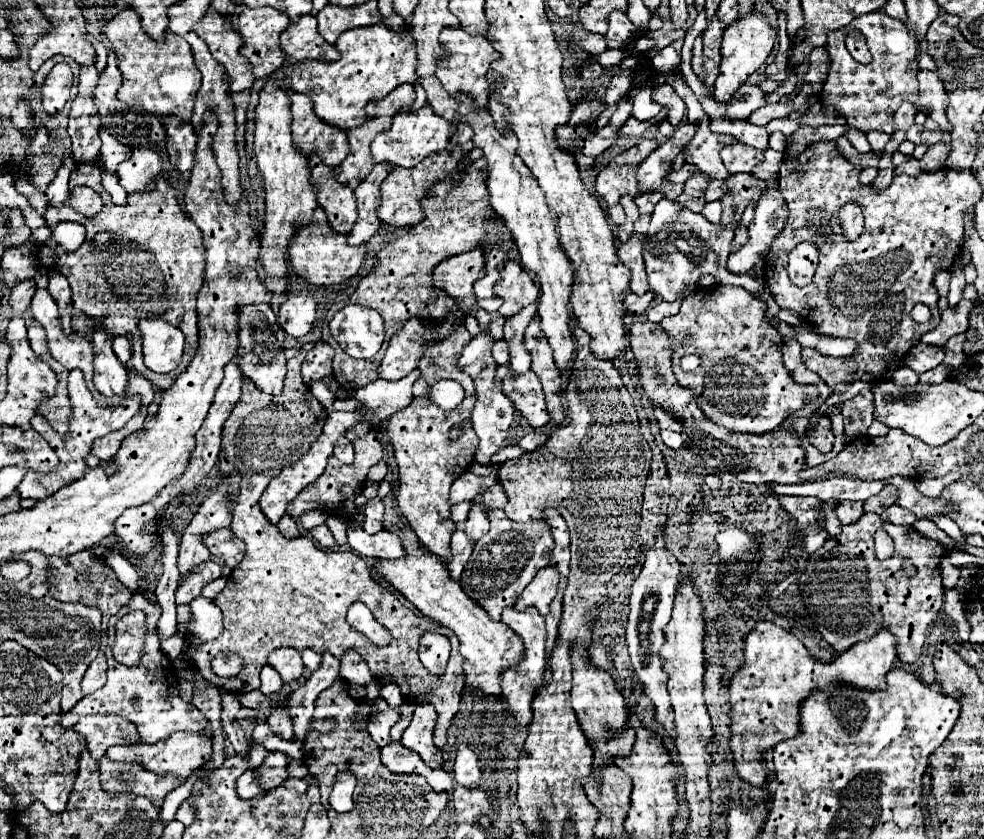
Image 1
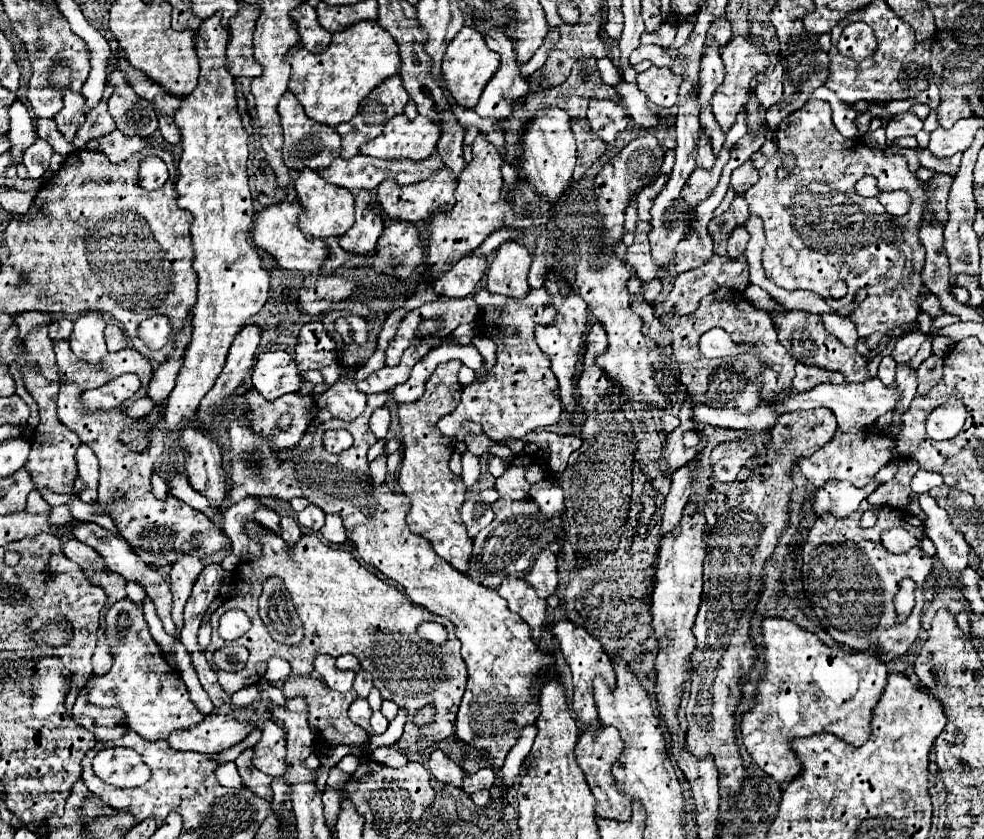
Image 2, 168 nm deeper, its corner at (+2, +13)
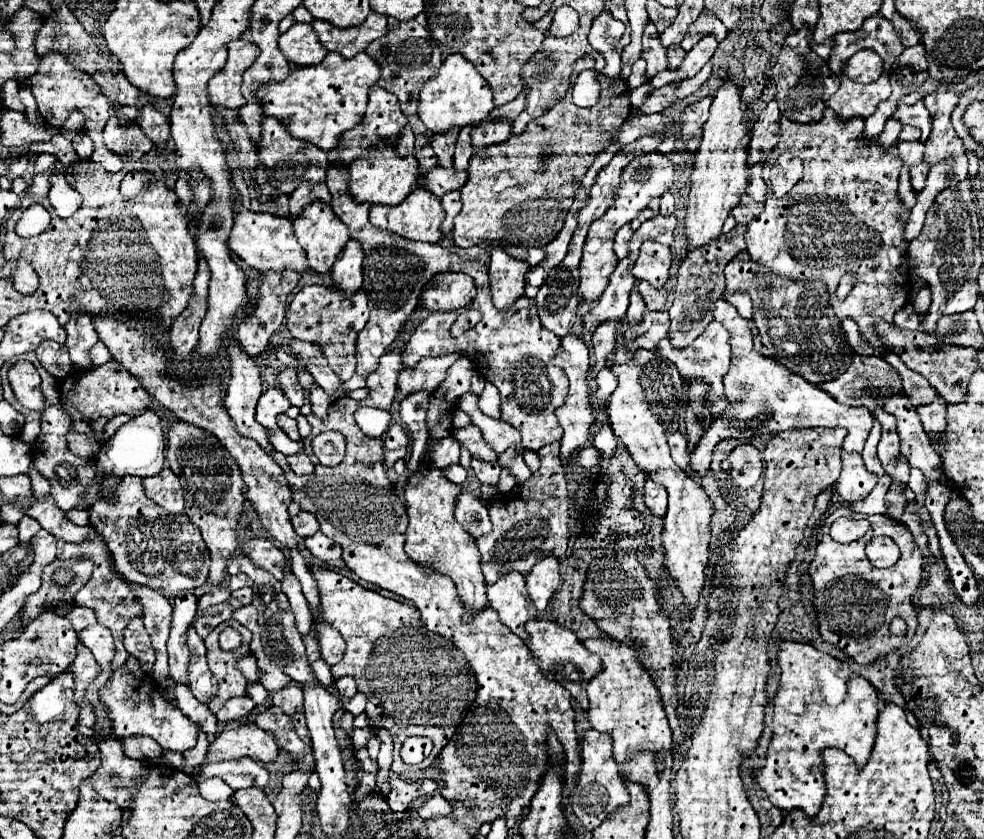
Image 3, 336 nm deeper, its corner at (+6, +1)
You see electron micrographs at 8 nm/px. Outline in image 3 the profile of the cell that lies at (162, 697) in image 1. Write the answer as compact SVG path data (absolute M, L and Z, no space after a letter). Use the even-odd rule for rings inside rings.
M129 657L129 661L123 667L113 671L107 687L101 691L101 701L109 711L109 717L113 721L113 731L117 733L119 739L141 733L153 737L163 749L171 749L179 753L195 747L197 743L197 735L199 735L197 725L191 723L187 717L183 717L179 709L169 709L169 705L161 701L153 677L143 673L133 657Z

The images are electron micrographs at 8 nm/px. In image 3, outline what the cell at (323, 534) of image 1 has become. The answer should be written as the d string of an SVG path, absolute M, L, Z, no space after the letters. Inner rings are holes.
M299 511L295 517L291 517L291 521L293 521L295 533L297 533L299 537L311 537L313 533L319 531L317 519L315 519L311 513L307 513L307 511Z

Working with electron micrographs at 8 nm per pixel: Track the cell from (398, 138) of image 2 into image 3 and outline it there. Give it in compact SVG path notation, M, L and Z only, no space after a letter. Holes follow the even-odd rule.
M387 145L375 151L377 157L353 161L349 165L349 195L357 203L369 203L369 205L399 205L405 201L405 197L413 191L415 179L417 179L417 159L413 155L399 159L395 149L389 149Z

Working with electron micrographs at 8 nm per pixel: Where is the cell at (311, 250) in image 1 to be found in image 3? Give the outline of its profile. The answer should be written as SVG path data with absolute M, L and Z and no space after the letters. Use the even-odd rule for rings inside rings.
M245 207L235 209L235 223L227 239L227 247L235 257L243 259L249 267L257 271L277 271L277 269L311 271L309 265L305 265L303 249L297 243L291 221L285 217L275 217L271 213L253 213Z

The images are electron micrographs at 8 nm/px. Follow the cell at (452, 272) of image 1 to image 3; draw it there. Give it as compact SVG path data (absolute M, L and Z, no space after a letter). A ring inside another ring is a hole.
M437 273L423 289L419 303L427 311L459 311L471 305L475 281L465 273Z

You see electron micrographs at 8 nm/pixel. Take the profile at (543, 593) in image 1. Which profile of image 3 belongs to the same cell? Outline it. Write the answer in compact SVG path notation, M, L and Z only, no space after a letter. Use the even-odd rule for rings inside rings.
M547 555L539 563L535 563L535 567L525 575L525 579L527 579L527 593L529 593L531 601L535 603L535 607L539 611L543 611L549 605L553 593L557 591L559 581L561 581L557 557Z

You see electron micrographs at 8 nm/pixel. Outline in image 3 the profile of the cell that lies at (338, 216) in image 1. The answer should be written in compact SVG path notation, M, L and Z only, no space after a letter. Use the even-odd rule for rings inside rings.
M327 203L305 207L305 213L293 219L293 229L315 273L329 273L349 241L349 231L343 221L333 217L333 209L329 209Z

